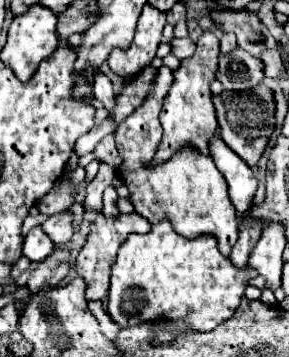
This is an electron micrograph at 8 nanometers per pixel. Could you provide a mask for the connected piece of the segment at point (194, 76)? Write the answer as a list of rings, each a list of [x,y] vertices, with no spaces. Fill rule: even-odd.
[[[206,32],[198,40],[194,56],[182,60],[180,68],[174,72],[174,84],[164,100],[164,112],[160,114],[164,136],[156,156],[148,162],[150,166],[164,164],[186,144],[190,144],[202,154],[210,154],[210,140],[218,132],[218,120],[214,114],[212,92],[210,92],[210,82],[214,80],[216,68],[218,68],[218,38],[214,32]]]

